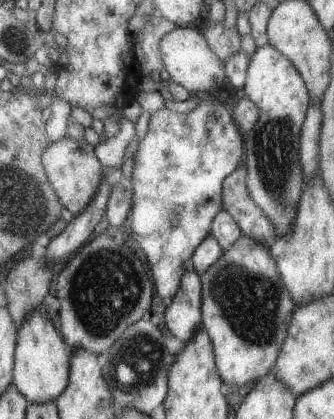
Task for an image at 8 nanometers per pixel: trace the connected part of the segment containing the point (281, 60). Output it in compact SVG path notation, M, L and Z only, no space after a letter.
M270 44L258 47L250 57L243 89L260 114L254 128L244 134L248 193L272 226L276 226L276 238L282 238L292 230L304 188L298 148L310 94L296 66Z

